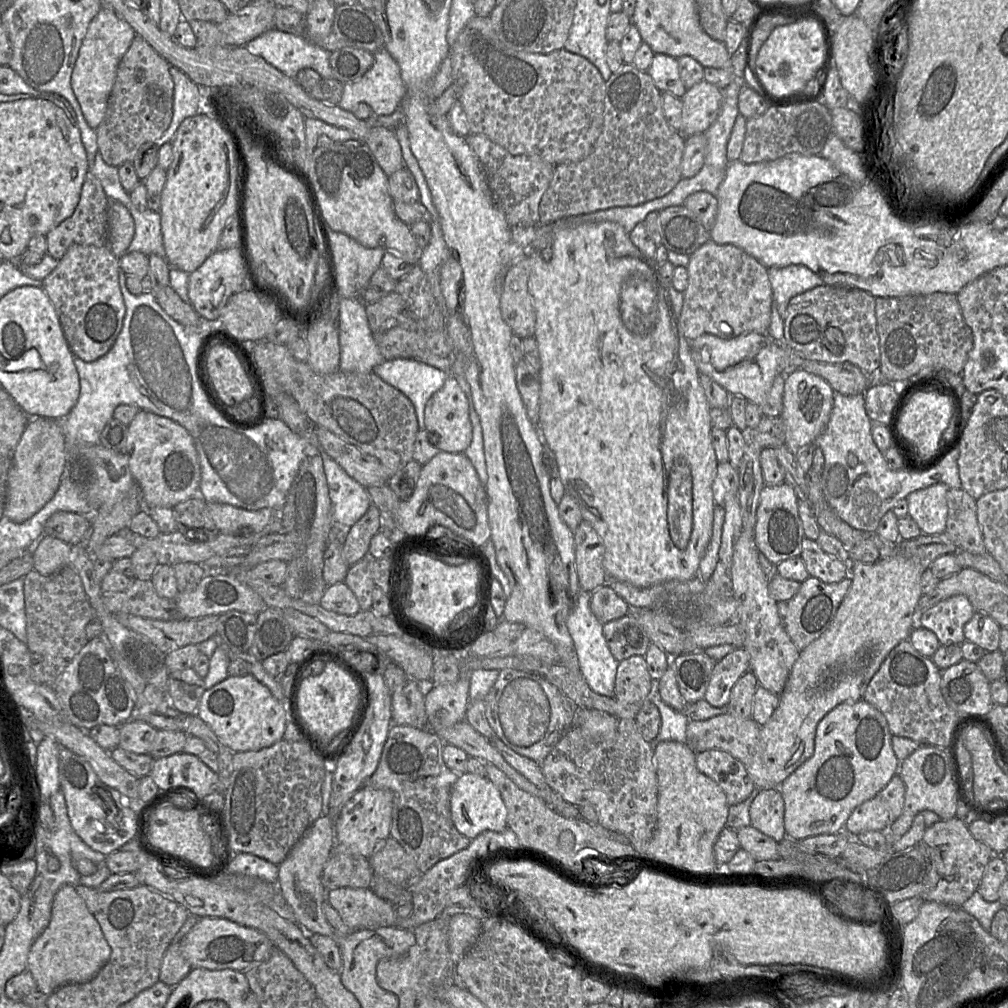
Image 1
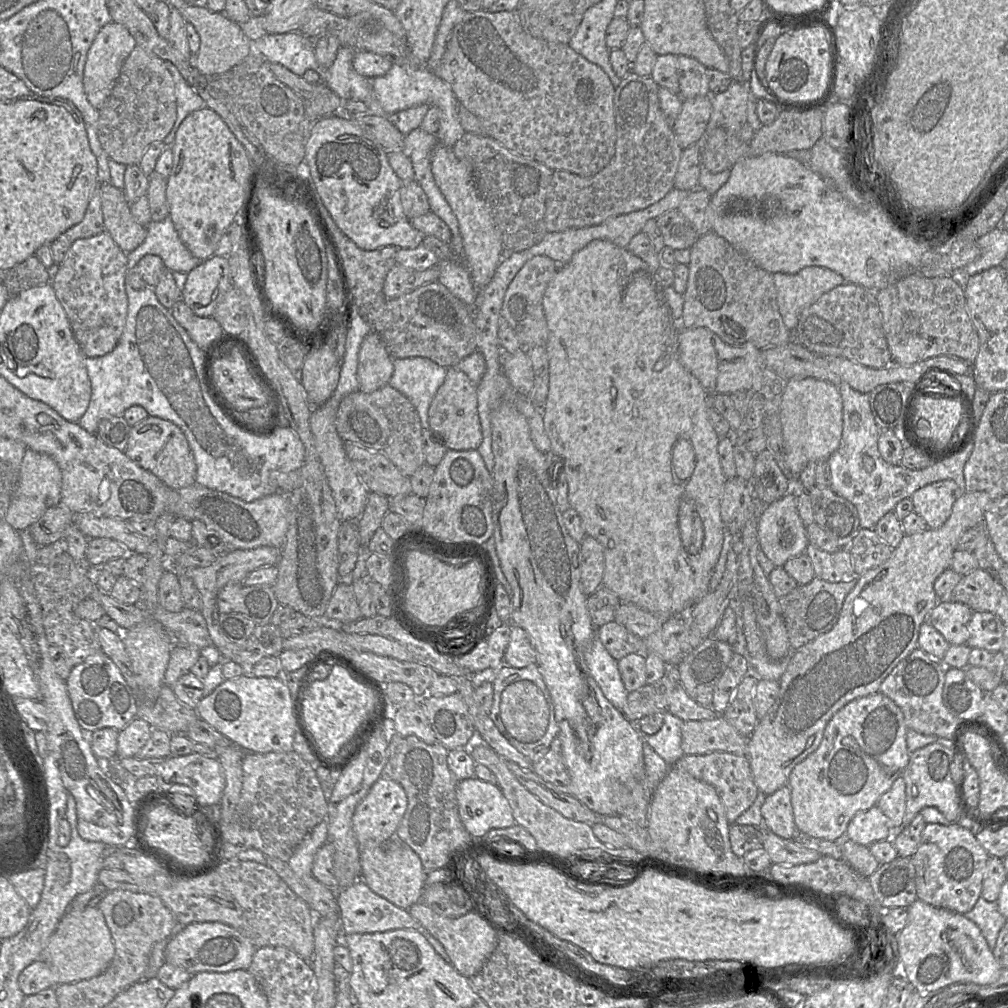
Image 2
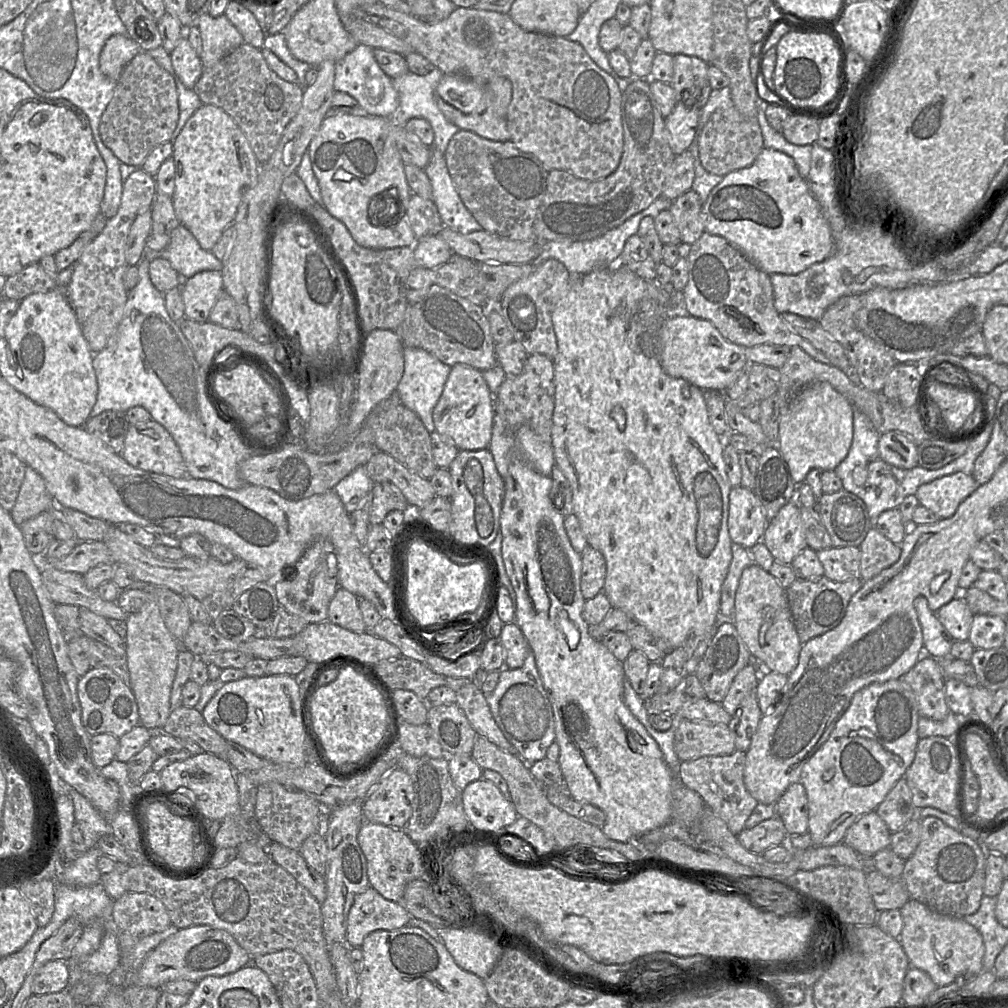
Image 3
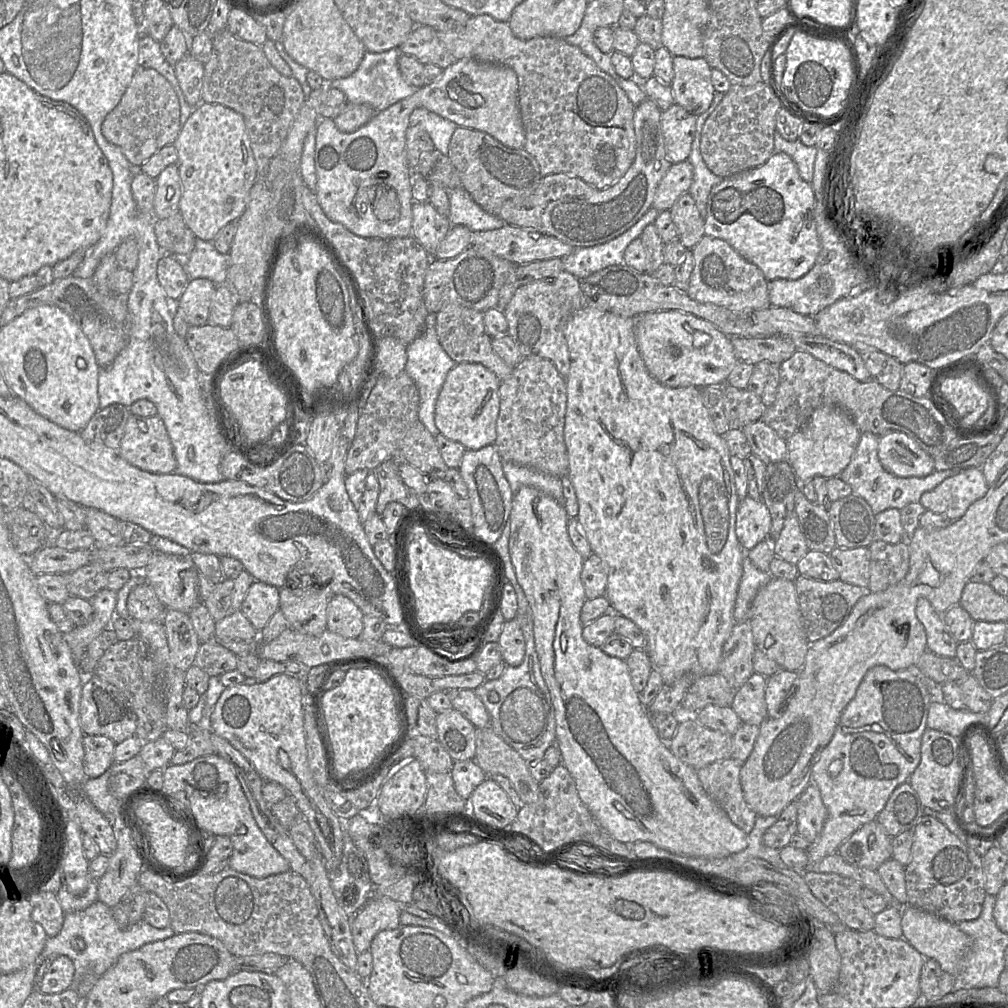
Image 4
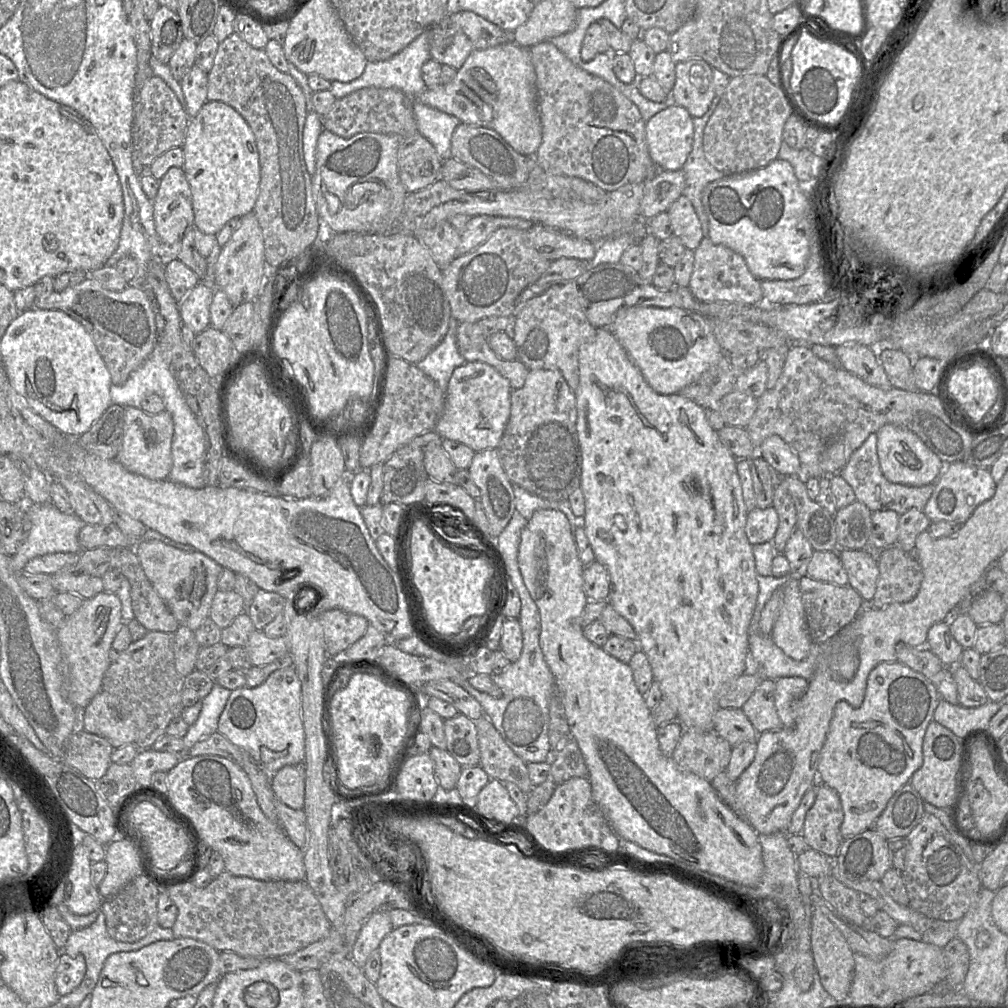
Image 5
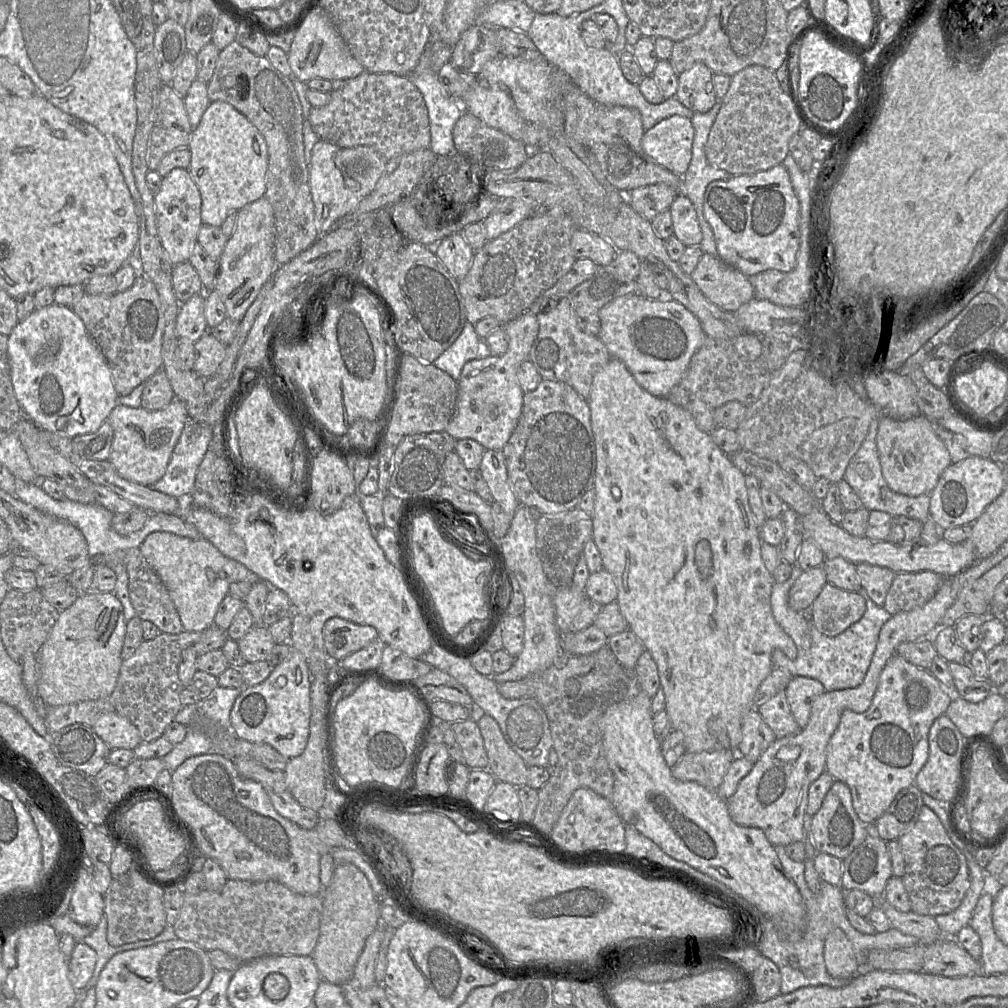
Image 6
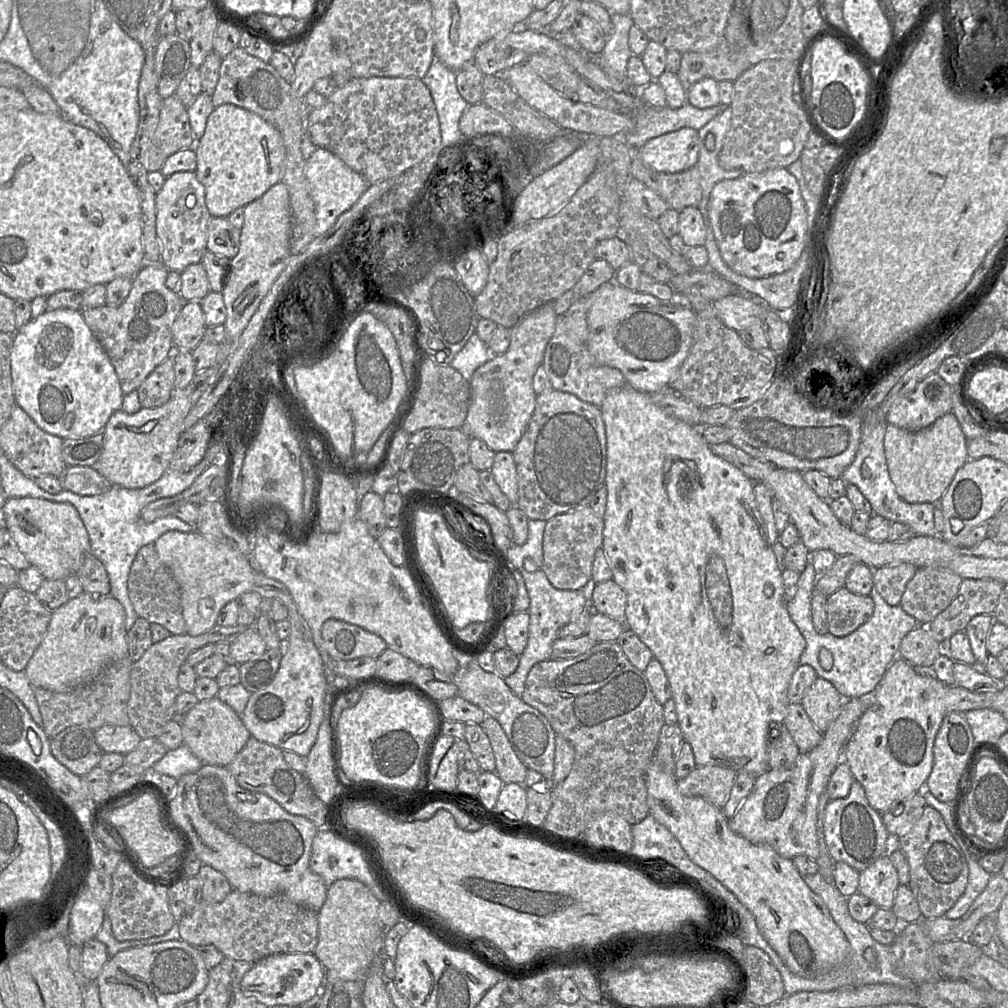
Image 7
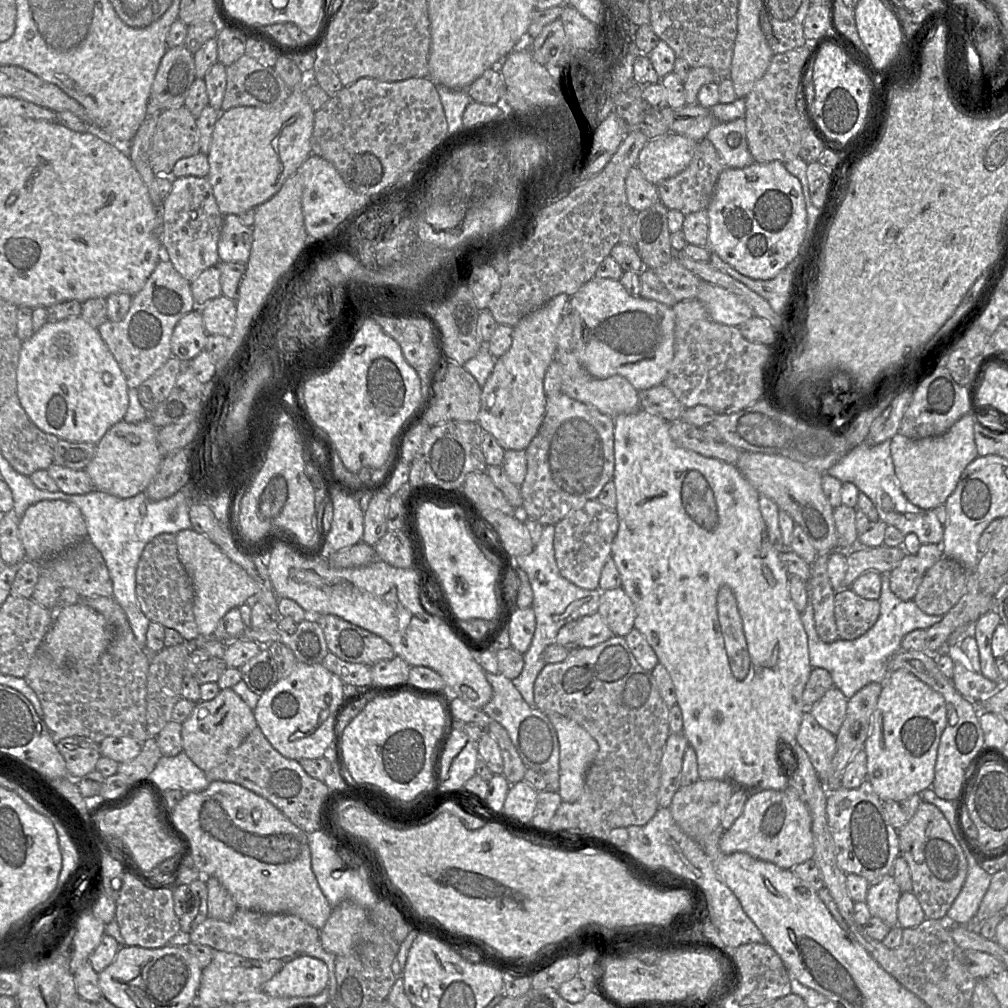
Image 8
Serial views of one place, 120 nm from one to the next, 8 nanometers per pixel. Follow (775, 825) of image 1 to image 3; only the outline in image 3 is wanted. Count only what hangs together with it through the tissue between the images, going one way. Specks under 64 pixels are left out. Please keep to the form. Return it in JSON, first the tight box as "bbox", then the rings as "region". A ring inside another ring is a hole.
{"bbox":[774,782,808,837],"region":[[[800,782],[791,784],[774,807],[775,816],[782,820],[788,837],[808,832],[808,800]]]}

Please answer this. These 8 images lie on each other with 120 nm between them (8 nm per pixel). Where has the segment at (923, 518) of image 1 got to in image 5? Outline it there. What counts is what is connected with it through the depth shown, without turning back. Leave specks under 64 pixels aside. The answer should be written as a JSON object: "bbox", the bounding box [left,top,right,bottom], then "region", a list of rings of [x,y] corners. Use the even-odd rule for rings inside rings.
{"bbox":[923,461,997,524],"region":[[[963,461],[945,465],[943,472],[934,483],[934,490],[923,512],[931,522],[947,521],[964,524],[980,504],[994,496],[996,486],[997,483],[987,468],[980,468]]]}

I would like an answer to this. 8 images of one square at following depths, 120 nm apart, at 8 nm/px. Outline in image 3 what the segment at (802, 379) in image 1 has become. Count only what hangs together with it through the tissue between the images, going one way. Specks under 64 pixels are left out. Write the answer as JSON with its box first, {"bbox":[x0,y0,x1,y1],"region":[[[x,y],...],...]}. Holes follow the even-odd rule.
{"bbox":[777,381,853,484],"region":[[[825,381],[801,390],[781,409],[777,447],[793,481],[803,484],[810,470],[834,471],[847,456],[853,441],[853,406]]]}

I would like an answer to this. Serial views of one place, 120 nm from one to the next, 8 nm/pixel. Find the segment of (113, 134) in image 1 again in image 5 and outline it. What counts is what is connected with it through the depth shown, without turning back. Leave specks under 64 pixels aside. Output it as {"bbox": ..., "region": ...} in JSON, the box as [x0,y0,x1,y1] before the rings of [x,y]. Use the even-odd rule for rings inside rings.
{"bbox":[132,75,190,168],"region":[[[153,75],[135,92],[132,142],[134,167],[148,168],[166,151],[182,147],[190,117],[170,87],[158,76]]]}

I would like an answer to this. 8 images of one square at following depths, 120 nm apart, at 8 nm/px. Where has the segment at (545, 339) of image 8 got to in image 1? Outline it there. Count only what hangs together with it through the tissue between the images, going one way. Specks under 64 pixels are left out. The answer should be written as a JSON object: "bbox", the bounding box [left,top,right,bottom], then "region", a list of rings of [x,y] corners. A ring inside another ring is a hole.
{"bbox":[425,376,472,453],"region":[[[453,376],[427,401],[425,430],[438,434],[436,448],[442,452],[464,453],[471,443],[472,425],[465,393]]]}

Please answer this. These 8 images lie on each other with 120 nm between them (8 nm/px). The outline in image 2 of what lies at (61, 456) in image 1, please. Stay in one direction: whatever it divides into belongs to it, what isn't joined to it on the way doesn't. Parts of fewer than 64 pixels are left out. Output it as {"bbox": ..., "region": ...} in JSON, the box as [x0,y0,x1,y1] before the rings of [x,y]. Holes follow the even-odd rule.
{"bbox":[5,448,62,532],"region":[[[27,448],[5,521],[18,532],[29,529],[49,508],[61,505],[61,489],[62,473],[55,460],[47,454]]]}

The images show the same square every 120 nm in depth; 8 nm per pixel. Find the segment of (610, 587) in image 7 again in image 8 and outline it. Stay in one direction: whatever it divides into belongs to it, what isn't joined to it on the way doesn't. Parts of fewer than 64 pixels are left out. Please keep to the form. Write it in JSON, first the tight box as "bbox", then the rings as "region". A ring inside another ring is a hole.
{"bbox":[598,586,636,637],"region":[[[622,586],[601,591],[598,613],[614,635],[625,637],[634,628],[636,609]]]}

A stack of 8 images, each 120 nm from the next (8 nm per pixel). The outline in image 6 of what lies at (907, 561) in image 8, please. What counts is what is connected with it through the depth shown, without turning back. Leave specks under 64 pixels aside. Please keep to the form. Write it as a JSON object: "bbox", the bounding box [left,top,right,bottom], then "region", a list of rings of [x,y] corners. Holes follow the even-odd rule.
{"bbox":[856,563,895,607],"region":[[[867,563],[856,565],[856,572],[861,582],[861,587],[869,598],[878,606],[883,607],[885,598],[895,574],[892,570]]]}

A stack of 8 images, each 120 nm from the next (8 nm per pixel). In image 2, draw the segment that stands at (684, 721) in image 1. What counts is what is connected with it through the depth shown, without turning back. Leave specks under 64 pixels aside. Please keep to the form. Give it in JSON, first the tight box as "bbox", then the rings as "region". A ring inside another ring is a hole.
{"bbox":[642,711,684,765],"region":[[[669,711],[663,712],[663,719],[662,727],[656,734],[642,733],[642,738],[668,765],[675,765],[684,755],[681,747],[684,721]]]}

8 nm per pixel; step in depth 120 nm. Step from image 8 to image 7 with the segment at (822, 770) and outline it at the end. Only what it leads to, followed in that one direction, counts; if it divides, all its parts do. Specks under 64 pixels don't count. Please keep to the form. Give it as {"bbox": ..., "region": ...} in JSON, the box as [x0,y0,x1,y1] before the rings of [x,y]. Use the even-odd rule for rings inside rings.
{"bbox":[782,704,823,753],"region":[[[801,704],[788,705],[782,724],[791,734],[800,753],[811,751],[822,740],[823,733],[815,728]]]}

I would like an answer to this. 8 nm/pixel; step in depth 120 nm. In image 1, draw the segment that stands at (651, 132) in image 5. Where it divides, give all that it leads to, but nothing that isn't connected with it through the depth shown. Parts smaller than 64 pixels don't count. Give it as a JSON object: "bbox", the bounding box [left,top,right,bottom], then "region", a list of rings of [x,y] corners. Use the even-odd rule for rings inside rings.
{"bbox":[681,80,722,137],"region":[[[702,80],[686,90],[683,103],[681,134],[689,137],[704,133],[717,119],[722,105],[722,91]]]}

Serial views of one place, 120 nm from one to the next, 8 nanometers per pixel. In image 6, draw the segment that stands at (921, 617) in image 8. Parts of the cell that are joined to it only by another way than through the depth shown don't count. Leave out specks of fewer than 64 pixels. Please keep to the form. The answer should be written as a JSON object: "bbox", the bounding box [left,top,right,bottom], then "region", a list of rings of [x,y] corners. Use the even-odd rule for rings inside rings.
{"bbox":[770,564,892,691],"region":[[[793,564],[790,577],[783,583],[774,583],[772,587],[770,603],[773,617],[792,638],[798,650],[797,657],[790,659],[783,651],[775,649],[771,654],[772,665],[774,668],[785,669],[793,677],[804,676],[816,679],[823,685],[825,691],[855,688],[862,683],[871,663],[879,632],[892,615],[883,607],[876,605],[866,591],[861,589],[858,592],[866,603],[862,618],[837,636],[828,637],[817,630],[807,612],[793,610],[788,604],[789,590],[802,572],[797,564]]]}

